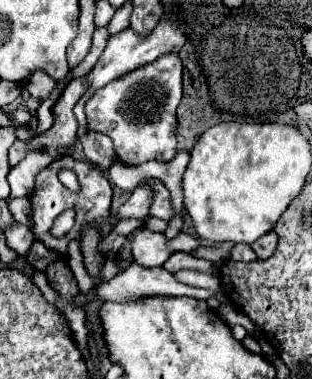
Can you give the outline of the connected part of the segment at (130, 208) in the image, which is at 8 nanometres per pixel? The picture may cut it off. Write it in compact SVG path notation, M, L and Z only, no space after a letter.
M141 184L139 188L133 190L131 198L119 206L117 214L115 214L115 220L125 220L125 218L137 218L137 220L143 220L145 216L149 215L149 209L151 200L153 199L153 191L149 186Z

